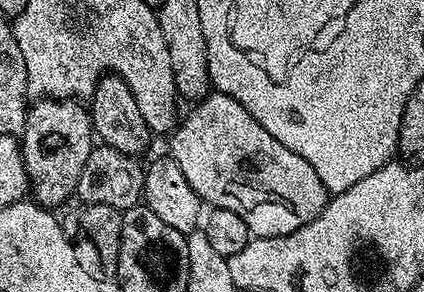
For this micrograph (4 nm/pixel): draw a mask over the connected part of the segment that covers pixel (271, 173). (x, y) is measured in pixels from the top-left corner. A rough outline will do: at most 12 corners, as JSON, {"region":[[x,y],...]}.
{"region":[[212,90],[170,132],[204,204],[293,233],[329,192],[245,105]]}

